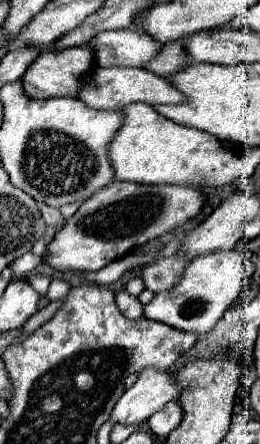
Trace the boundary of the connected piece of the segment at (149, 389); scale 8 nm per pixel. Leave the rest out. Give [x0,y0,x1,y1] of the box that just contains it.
[110,368,178,424]

